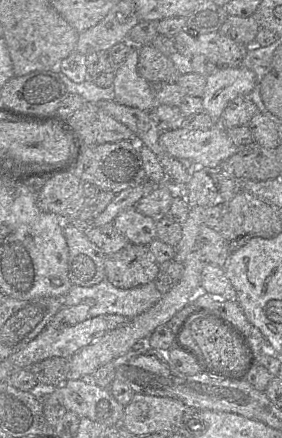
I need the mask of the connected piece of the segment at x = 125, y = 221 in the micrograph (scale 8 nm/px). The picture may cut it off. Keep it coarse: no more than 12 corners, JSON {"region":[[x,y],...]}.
{"region":[[135,207],[112,224],[129,243],[149,245],[156,221]]}

